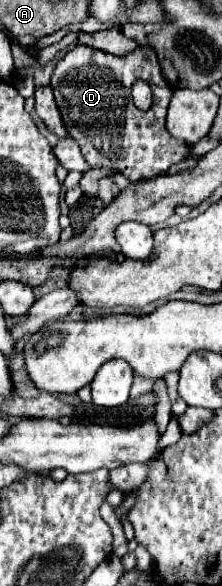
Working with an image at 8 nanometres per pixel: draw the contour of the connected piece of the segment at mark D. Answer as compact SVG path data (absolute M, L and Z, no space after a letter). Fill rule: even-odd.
M75 47L57 63L51 89L69 135L79 143L85 159L93 167L115 167L129 181L137 183L163 175L173 163L187 157L187 145L167 135L165 117L173 91L161 77L157 55L151 47L139 47L123 57L107 55L91 47ZM137 79L147 81L153 89L153 105L149 111L139 111L133 105L131 85Z

